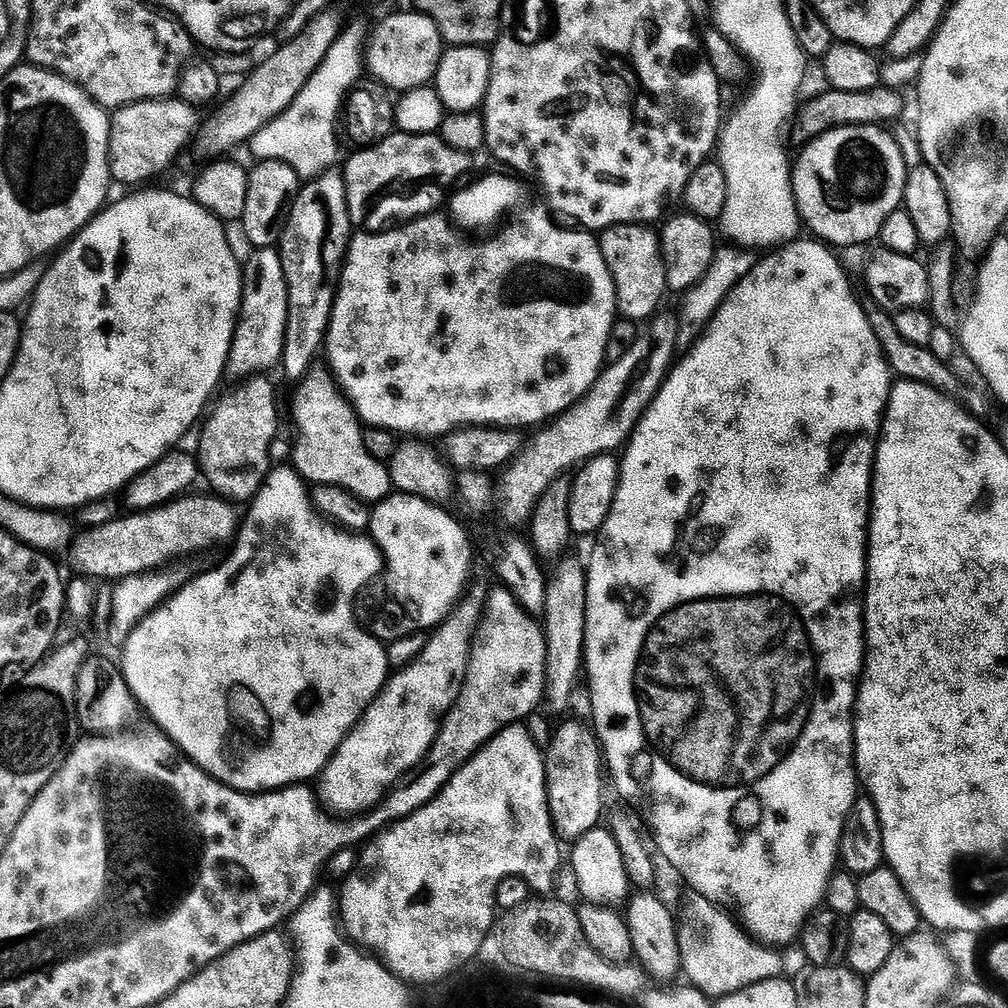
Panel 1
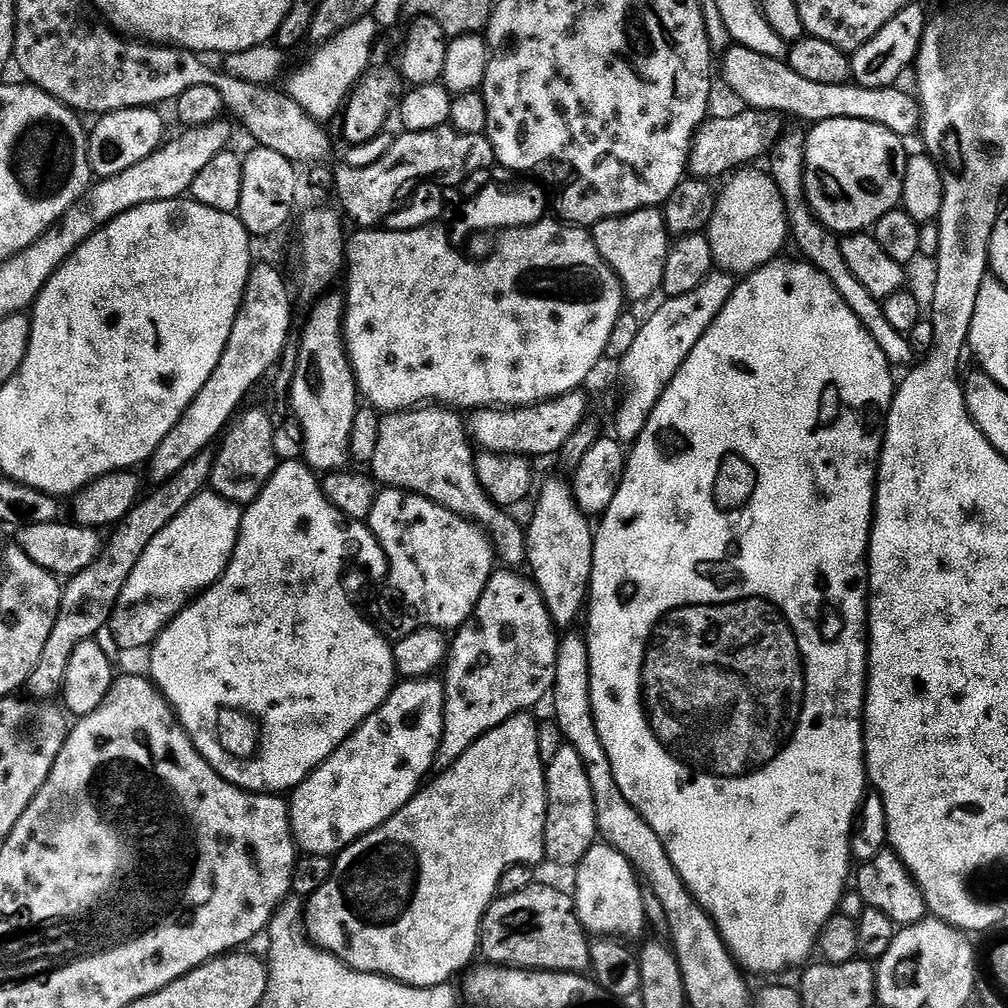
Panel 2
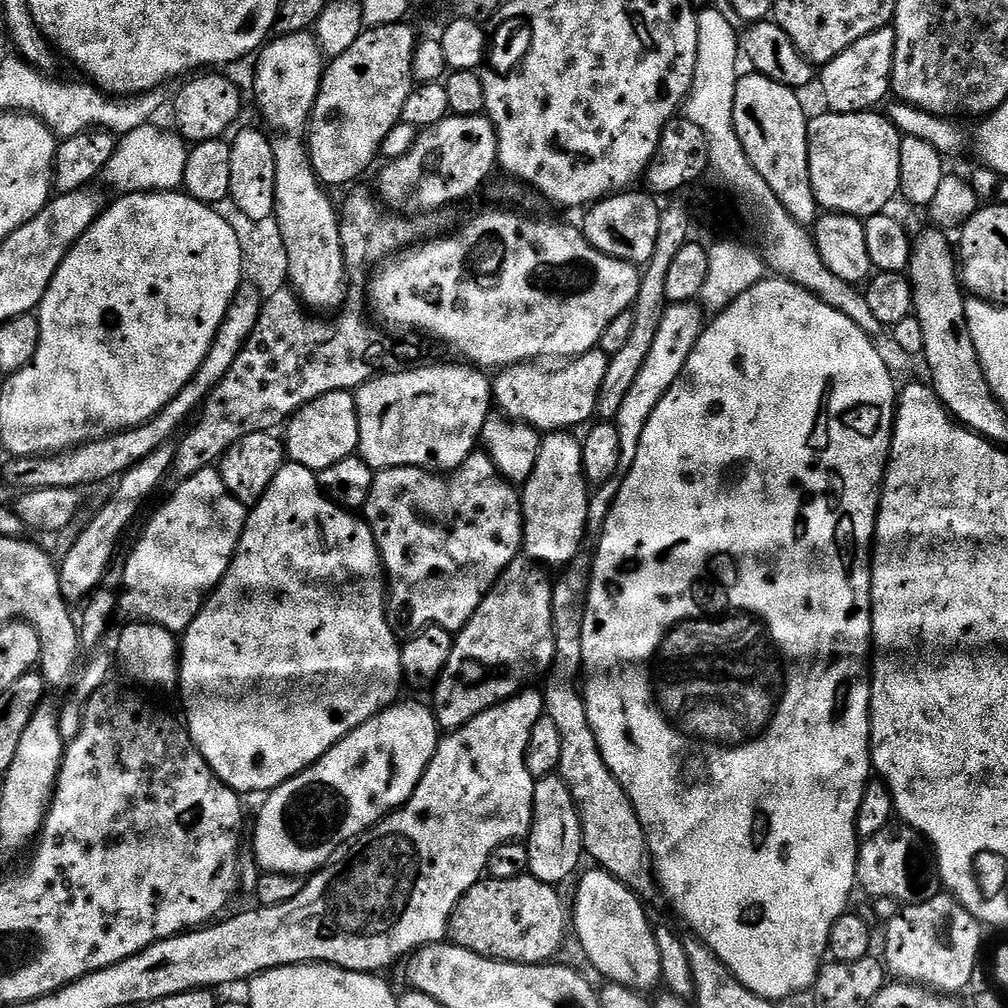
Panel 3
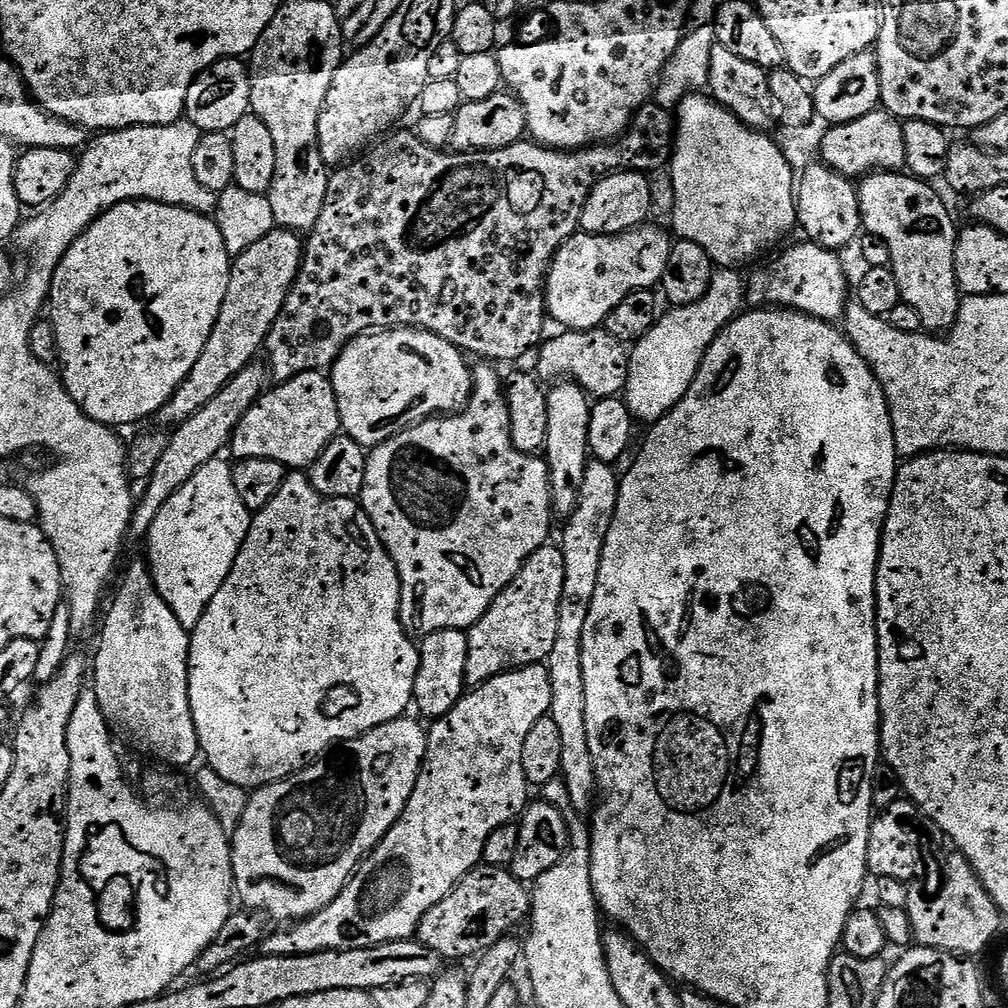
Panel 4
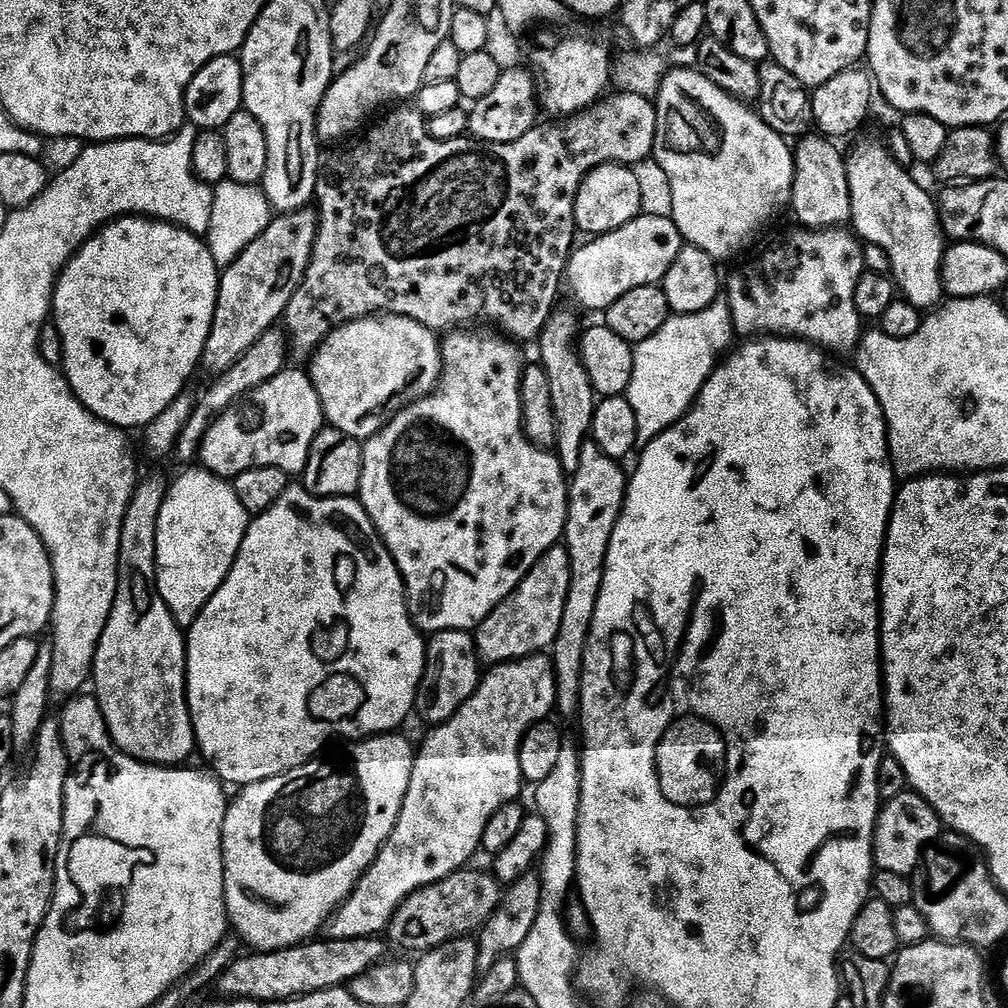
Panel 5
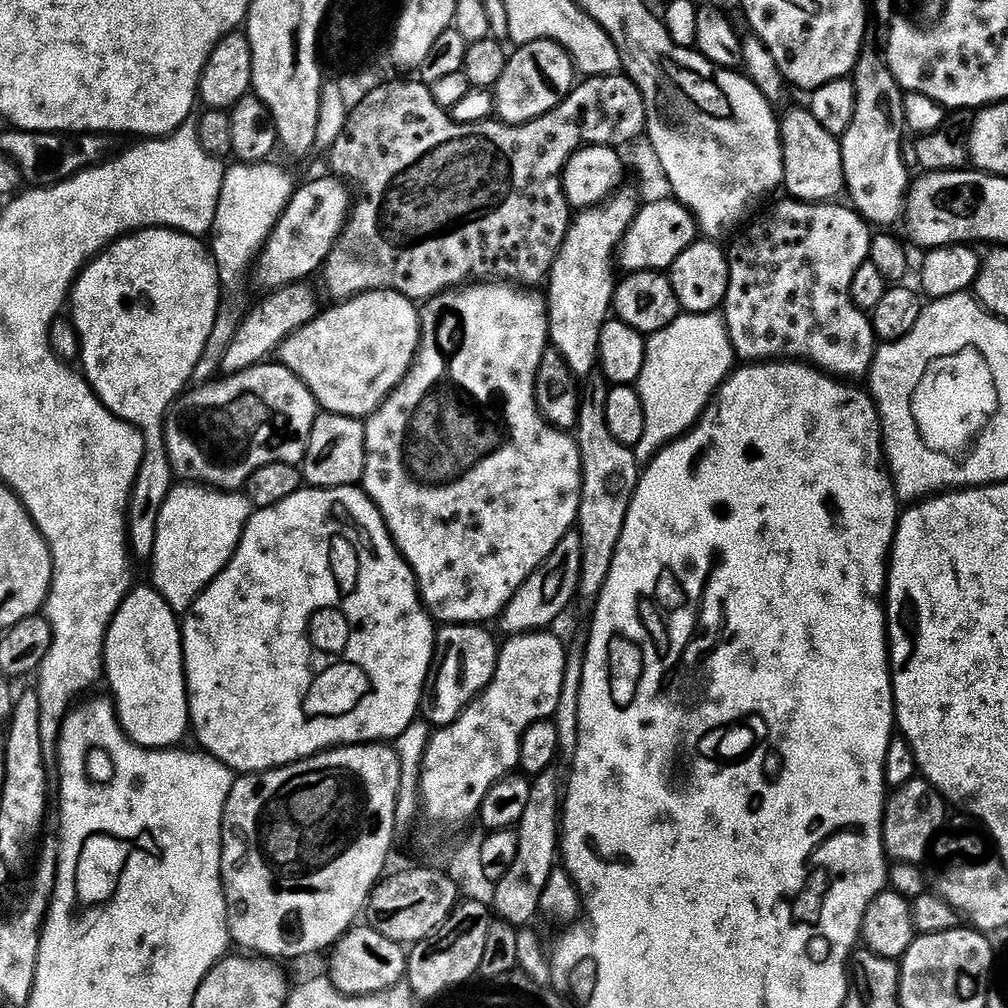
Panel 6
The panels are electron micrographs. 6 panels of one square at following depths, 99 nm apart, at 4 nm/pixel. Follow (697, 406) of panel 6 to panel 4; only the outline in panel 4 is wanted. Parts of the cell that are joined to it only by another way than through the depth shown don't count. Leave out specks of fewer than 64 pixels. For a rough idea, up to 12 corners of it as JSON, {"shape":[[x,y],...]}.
{"shape":[[716,270],[702,298],[672,306],[628,361],[626,403],[661,420],[706,350],[746,304]]}

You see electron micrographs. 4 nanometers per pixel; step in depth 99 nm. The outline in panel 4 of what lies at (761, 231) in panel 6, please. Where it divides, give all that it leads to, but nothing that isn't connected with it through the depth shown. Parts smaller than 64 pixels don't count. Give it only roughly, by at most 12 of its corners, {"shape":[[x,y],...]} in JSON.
{"shape":[[803,242],[746,284],[752,306],[843,321],[837,253]]}

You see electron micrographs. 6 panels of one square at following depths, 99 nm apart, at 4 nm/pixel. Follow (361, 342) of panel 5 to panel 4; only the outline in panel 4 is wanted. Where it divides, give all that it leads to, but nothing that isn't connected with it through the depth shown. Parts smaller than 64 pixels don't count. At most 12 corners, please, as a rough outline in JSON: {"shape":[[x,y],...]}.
{"shape":[[397,326],[343,345],[343,431],[371,450],[467,404],[448,338]]}

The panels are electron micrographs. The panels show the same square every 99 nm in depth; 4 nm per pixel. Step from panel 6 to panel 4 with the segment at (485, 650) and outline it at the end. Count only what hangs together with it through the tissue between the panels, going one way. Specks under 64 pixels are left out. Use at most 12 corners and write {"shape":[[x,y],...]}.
{"shape":[[468,633],[419,641],[412,699],[421,717],[447,717],[468,675]]}

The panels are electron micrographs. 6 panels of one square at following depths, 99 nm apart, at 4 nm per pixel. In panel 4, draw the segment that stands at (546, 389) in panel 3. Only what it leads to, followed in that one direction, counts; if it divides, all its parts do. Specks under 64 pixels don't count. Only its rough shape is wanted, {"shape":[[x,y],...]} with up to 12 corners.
{"shape":[[603,327],[564,330],[540,348],[541,381],[611,400],[629,349]]}

